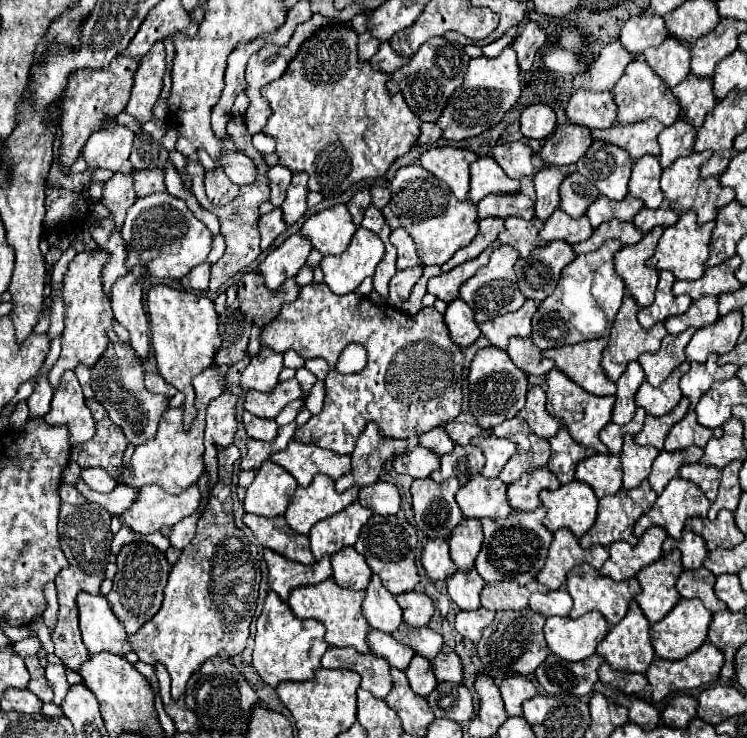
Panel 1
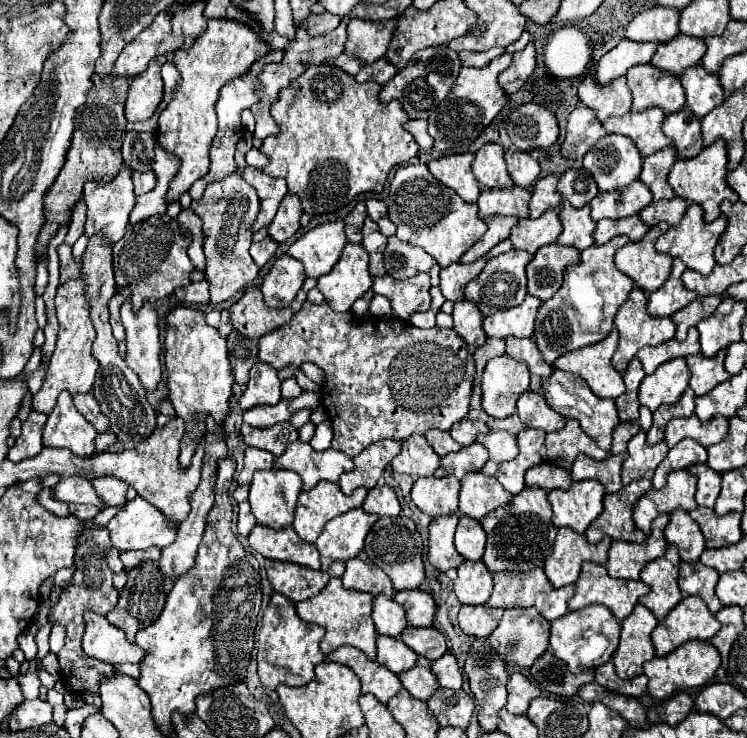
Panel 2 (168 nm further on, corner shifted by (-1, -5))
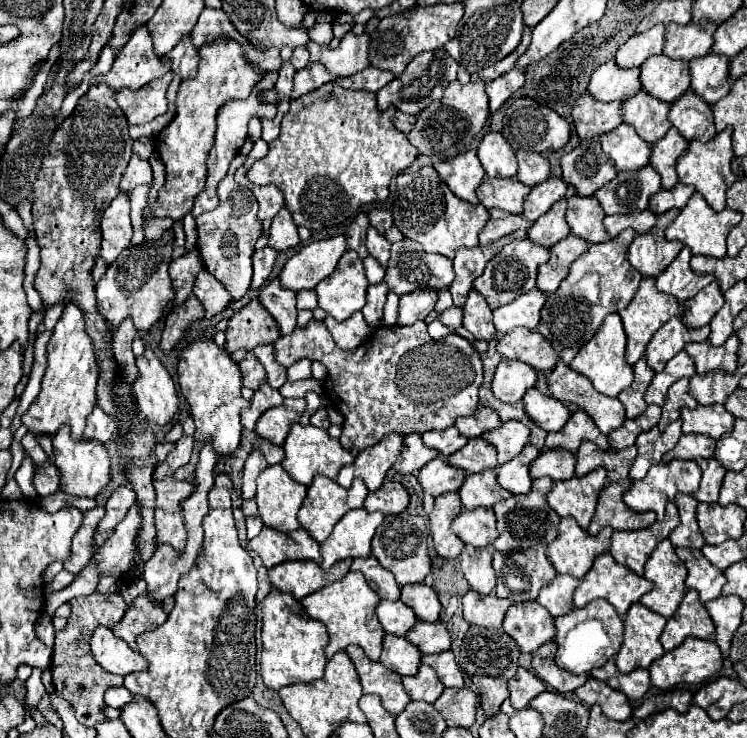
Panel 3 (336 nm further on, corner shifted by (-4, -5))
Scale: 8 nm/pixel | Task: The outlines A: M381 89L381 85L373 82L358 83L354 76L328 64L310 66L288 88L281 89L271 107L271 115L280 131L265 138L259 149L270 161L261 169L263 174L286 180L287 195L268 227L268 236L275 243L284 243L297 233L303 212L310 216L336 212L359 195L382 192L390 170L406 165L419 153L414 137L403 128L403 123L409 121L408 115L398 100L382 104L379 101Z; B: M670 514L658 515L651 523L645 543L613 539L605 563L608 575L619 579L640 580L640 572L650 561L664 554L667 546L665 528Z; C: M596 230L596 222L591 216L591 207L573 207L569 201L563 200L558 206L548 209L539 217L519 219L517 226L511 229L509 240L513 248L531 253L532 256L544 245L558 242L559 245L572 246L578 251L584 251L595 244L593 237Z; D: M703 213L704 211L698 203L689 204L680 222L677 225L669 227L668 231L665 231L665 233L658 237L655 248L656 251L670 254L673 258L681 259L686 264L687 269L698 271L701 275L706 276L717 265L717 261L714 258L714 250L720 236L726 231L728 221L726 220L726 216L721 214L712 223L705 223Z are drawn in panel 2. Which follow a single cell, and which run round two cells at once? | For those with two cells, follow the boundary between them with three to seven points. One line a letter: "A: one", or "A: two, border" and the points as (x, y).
A: two, border (287, 193), (290, 192), (298, 199), (298, 203), (303, 211)
B: one
C: two, border (563, 202), (558, 216), (562, 227), (556, 239), (557, 241)
D: one

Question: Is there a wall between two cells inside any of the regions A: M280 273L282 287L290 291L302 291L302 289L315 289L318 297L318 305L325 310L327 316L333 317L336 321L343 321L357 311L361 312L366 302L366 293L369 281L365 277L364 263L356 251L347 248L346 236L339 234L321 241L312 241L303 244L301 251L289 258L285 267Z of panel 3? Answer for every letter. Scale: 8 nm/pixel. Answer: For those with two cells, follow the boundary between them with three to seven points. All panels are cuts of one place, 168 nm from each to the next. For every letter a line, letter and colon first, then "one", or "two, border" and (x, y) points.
A: two, border (348, 248), (338, 259), (332, 271), (314, 288)

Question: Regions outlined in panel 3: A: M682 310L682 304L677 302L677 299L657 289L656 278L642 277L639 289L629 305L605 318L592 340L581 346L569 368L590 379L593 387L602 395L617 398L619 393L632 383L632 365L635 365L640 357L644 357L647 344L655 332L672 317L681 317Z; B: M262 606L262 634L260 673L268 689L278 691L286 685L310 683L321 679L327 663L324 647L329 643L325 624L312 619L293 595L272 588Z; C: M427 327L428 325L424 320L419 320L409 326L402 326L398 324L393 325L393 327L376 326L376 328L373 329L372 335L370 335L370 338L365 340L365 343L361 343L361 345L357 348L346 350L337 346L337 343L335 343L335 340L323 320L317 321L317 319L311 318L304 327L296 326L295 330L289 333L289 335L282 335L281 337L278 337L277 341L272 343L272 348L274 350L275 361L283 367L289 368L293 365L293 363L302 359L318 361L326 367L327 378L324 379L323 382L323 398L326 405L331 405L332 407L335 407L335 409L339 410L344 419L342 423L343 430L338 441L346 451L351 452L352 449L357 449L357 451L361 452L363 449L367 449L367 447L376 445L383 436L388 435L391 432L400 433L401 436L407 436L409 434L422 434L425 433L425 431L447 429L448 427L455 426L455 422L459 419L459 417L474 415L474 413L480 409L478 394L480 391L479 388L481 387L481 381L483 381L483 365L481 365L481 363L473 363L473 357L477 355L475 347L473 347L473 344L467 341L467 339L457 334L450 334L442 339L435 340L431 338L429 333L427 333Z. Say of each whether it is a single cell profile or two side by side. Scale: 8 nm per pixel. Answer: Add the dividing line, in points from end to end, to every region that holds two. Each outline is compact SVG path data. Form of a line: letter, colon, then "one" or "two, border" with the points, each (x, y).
A: two, border (618, 313), (626, 336), (624, 360), (631, 365)
B: one
C: one

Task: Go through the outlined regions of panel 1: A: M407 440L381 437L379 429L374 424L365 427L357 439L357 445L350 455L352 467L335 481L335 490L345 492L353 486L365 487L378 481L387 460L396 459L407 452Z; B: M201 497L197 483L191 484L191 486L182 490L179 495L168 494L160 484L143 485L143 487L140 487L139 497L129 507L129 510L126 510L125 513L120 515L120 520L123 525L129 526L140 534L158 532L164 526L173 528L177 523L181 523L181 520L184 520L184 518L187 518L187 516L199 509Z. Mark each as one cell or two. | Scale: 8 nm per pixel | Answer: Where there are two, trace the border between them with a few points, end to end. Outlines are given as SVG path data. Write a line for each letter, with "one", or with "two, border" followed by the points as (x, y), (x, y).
A: one
B: one

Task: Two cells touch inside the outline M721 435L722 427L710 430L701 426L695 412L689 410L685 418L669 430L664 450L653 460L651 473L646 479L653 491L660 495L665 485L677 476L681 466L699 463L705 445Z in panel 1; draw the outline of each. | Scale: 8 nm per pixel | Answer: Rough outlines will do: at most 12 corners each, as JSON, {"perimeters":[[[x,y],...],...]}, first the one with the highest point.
{"perimeters":[[[695,412],[669,430],[664,449],[704,449],[722,427],[701,426]],[[664,449],[646,481],[660,495],[681,466],[699,463],[703,449]]]}

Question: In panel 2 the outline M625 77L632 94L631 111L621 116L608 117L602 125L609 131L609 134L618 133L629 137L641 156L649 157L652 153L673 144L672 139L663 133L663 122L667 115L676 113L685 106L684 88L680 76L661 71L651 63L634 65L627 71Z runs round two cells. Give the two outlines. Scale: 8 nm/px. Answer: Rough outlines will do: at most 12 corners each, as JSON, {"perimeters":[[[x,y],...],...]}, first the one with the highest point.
{"perimeters":[[[646,63],[625,77],[632,112],[685,106],[680,76]],[[650,107],[608,117],[609,134],[629,137],[644,158],[673,144],[667,113]]]}

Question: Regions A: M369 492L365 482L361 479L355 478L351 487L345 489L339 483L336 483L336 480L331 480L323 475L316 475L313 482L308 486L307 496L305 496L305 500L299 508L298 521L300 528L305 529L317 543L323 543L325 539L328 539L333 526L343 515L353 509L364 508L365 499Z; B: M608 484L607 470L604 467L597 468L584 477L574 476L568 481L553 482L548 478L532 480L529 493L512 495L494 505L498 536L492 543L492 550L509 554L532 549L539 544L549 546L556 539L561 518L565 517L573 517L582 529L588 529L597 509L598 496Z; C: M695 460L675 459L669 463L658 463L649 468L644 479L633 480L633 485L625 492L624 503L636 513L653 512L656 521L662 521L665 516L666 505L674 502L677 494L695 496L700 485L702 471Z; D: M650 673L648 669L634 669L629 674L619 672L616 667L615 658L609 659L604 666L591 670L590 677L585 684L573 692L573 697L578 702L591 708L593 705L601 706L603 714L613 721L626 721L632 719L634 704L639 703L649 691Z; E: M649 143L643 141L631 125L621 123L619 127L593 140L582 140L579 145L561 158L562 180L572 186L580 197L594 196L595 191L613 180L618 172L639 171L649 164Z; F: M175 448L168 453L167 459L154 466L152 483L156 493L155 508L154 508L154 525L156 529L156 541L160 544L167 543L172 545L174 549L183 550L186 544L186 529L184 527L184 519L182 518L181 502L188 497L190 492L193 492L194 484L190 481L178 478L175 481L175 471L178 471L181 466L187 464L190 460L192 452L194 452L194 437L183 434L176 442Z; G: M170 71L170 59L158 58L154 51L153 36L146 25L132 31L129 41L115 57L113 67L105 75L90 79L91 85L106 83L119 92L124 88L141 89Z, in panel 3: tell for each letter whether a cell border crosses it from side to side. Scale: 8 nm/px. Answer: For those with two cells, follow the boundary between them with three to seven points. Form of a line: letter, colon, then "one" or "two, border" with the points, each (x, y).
A: one
B: two, border (554, 482), (546, 495), (546, 502), (560, 518)
C: one
D: two, border (590, 676), (592, 675), (611, 687), (620, 690), (633, 704)
E: two, border (600, 138), (601, 151), (617, 172)
F: one
G: one

